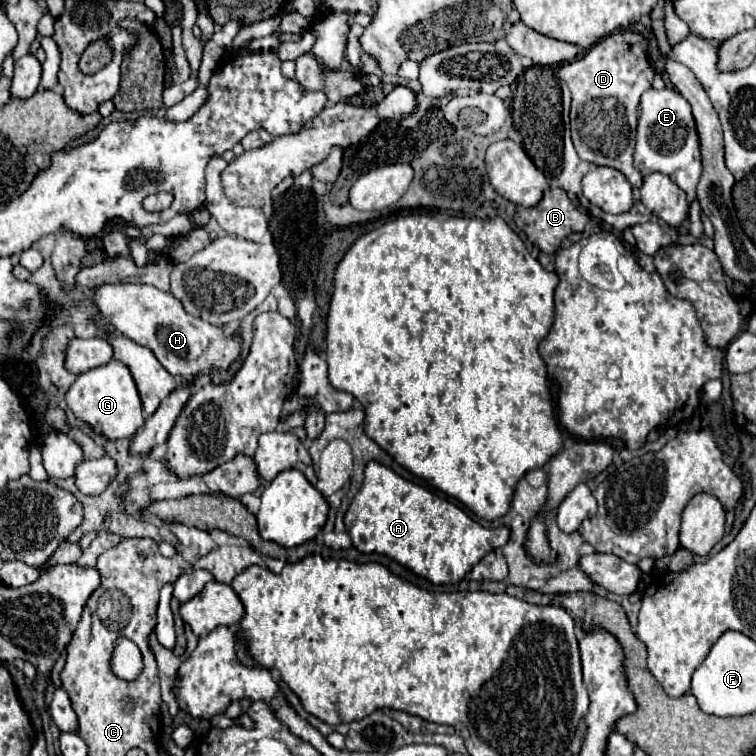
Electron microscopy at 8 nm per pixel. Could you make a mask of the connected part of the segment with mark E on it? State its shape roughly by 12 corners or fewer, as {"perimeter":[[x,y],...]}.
{"perimeter":[[641,96],[635,168],[695,200],[701,146],[689,102]]}

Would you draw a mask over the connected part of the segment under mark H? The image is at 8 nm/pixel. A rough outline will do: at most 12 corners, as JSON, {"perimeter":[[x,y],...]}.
{"perimeter":[[105,284],[95,304],[193,386],[229,370],[225,334],[155,286]]}

